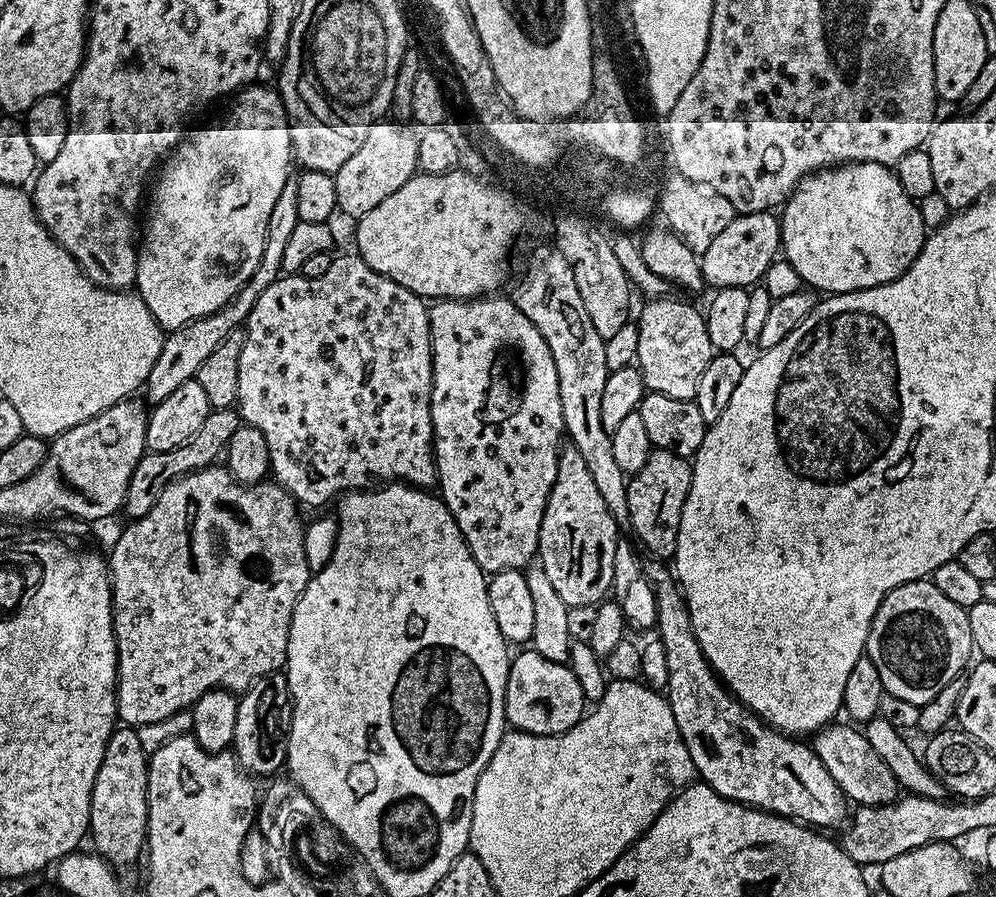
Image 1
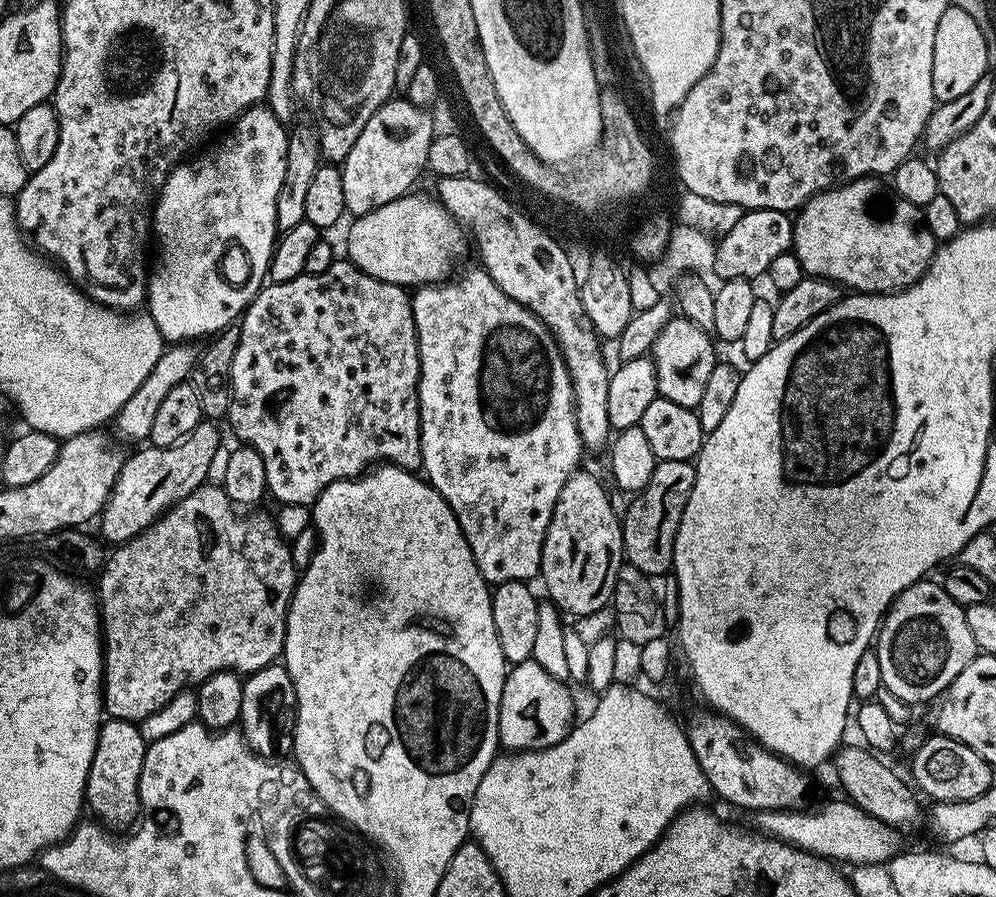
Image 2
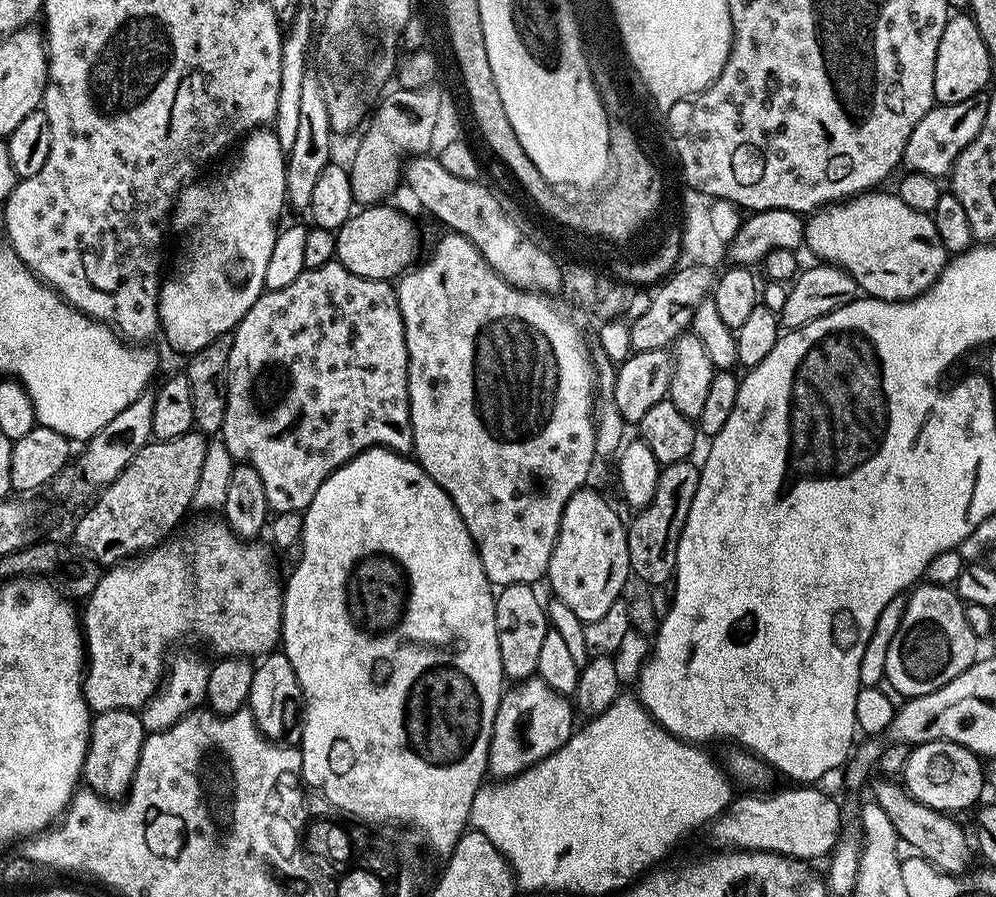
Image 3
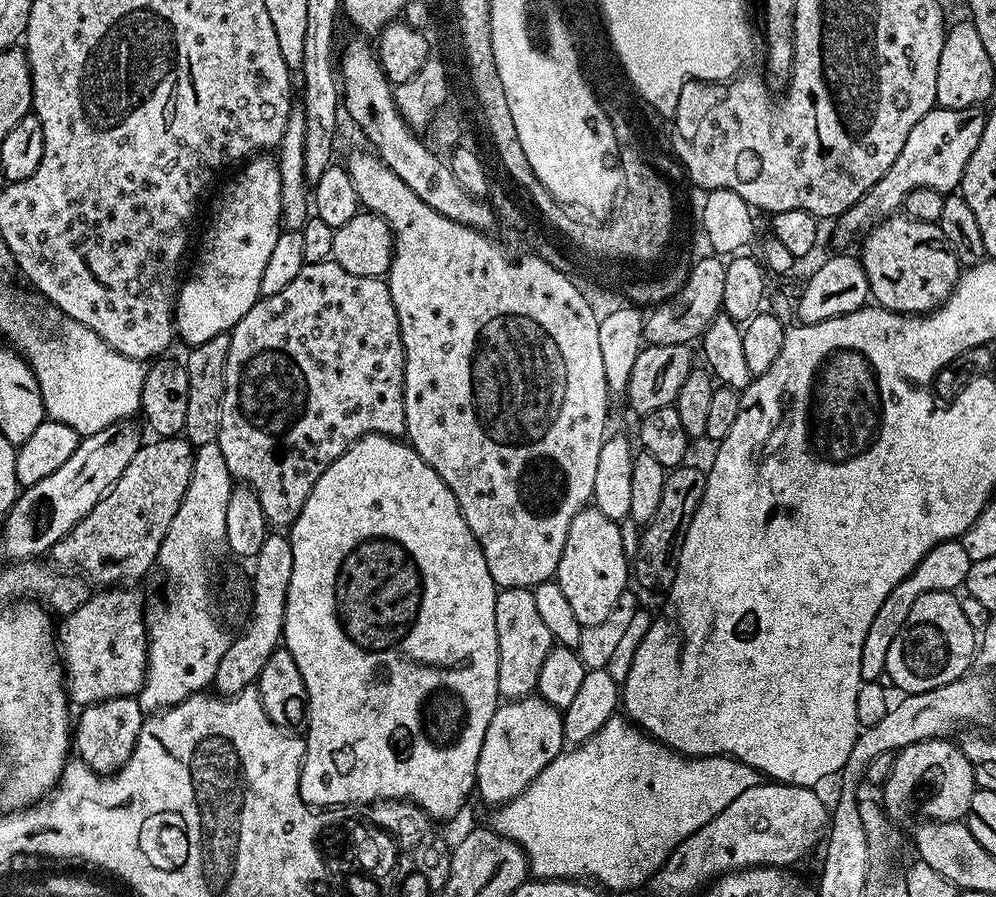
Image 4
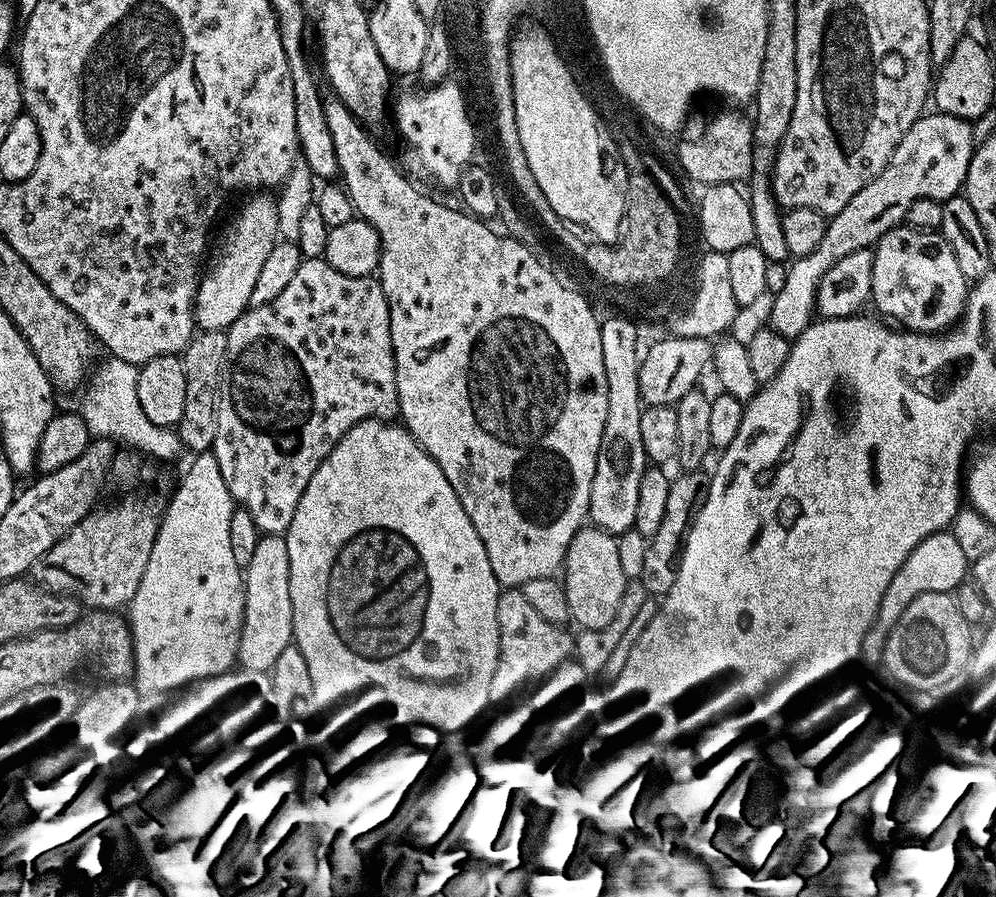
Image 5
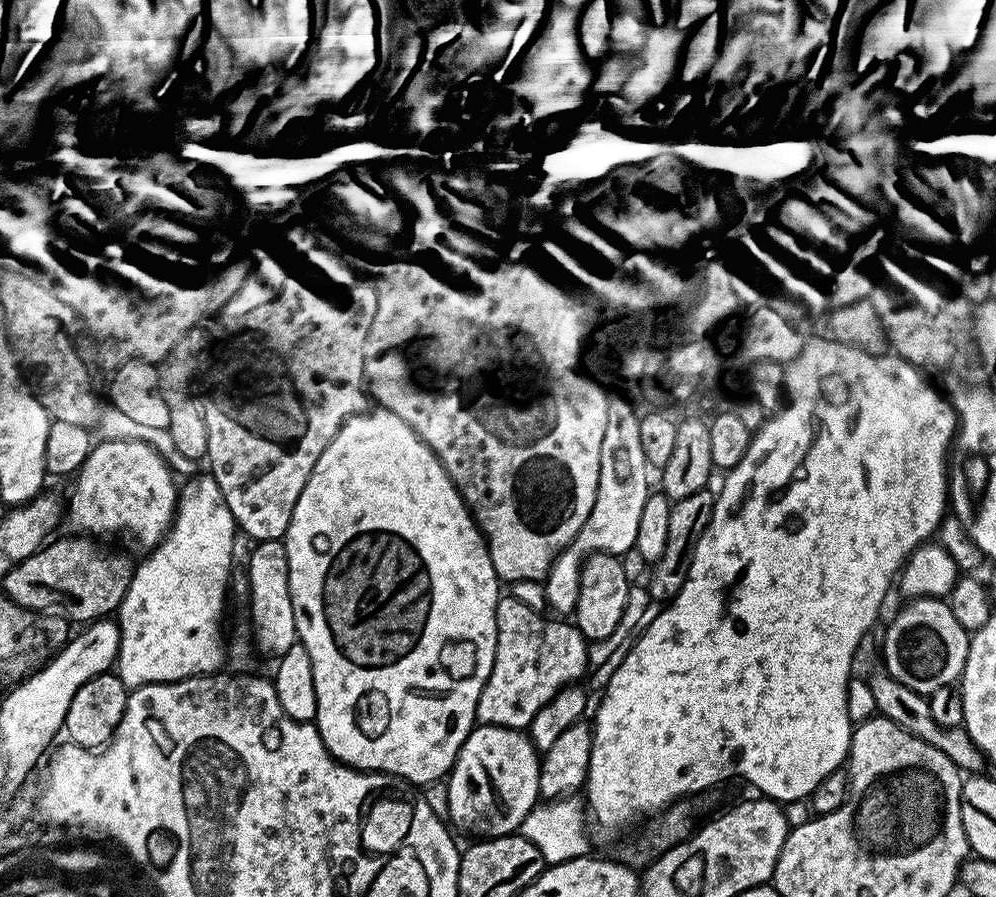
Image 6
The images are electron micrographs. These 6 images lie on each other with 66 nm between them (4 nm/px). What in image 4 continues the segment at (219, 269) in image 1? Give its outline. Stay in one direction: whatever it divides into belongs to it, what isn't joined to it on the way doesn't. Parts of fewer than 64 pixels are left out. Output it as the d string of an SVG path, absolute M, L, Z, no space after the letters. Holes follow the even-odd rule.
M257 154L243 165L244 168L224 188L224 197L200 240L200 253L196 256L196 265L192 268L192 277L181 283L176 294L176 336L184 339L188 346L210 342L223 332L231 333L232 327L246 315L261 299L260 287L266 262L273 253L274 244L282 231L280 222L280 203L282 202L282 182L280 165L268 154Z

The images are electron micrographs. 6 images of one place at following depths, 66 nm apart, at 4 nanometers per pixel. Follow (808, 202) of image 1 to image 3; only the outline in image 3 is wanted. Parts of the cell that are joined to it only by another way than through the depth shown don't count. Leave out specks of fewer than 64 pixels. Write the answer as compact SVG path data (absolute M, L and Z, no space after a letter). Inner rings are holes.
M869 190L843 202L827 205L809 215L804 225L804 244L816 255L815 259L829 264L839 264L852 275L857 289L873 300L912 300L942 274L948 265L950 253L944 249L938 226L931 215L910 210L902 198L891 191Z

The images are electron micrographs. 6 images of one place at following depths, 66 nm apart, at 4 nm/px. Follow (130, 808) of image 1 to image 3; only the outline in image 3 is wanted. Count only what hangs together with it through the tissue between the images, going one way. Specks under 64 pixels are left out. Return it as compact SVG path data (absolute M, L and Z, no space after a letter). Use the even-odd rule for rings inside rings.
M112 709L95 713L84 759L83 783L105 798L127 797L128 787L132 785L138 770L138 758L142 754L145 735L139 711Z

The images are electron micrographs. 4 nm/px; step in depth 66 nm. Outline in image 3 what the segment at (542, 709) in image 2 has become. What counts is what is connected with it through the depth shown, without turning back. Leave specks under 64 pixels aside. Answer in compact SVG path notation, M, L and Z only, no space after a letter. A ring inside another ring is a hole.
M539 678L519 681L518 686L500 697L488 751L488 772L496 778L511 778L559 750L572 737L574 704L567 696L554 692Z

